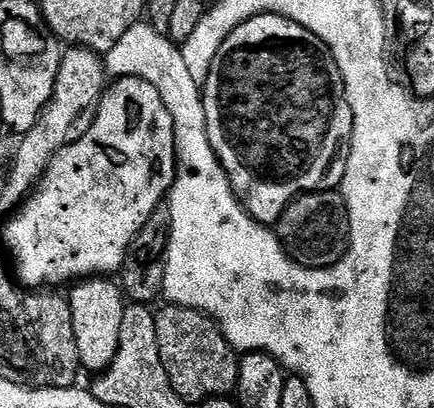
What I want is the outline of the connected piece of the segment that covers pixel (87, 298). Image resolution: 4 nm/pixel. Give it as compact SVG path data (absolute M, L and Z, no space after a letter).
M93 277L80 282L71 288L72 295L67 296L72 310L74 341L78 345L78 357L85 372L99 373L105 371L114 361L120 348L122 317L126 306L126 296L119 282L111 283L108 277Z

